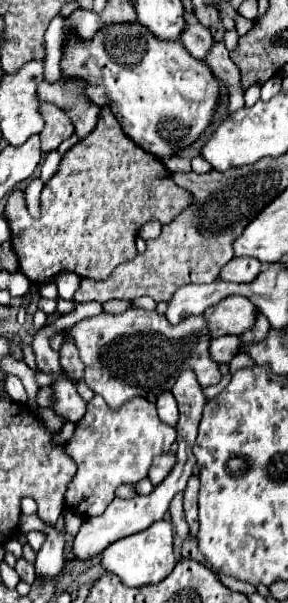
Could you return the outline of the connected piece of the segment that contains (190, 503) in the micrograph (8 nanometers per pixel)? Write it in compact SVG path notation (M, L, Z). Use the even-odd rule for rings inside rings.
M191 476L187 490L185 490L185 518L189 524L189 536L195 538L199 530L199 518L197 518L197 494L199 494L199 478Z

